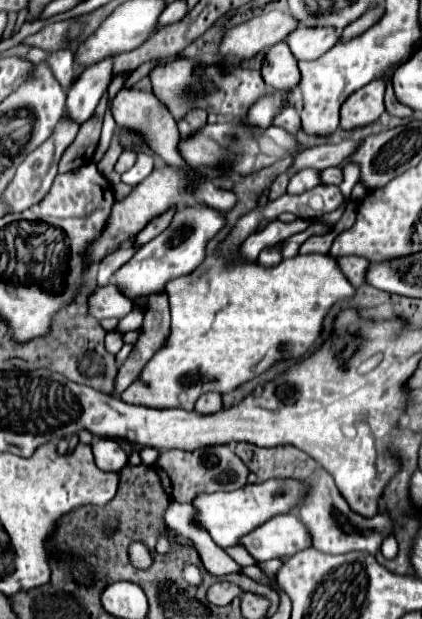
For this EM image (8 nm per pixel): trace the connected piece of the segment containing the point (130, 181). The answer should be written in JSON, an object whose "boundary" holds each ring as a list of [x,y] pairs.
{"boundary":[[[139,153],[137,163],[121,175],[121,181],[127,183],[127,185],[137,185],[145,175],[149,175],[149,171],[153,171],[153,163],[155,163],[155,159],[151,155]]]}

